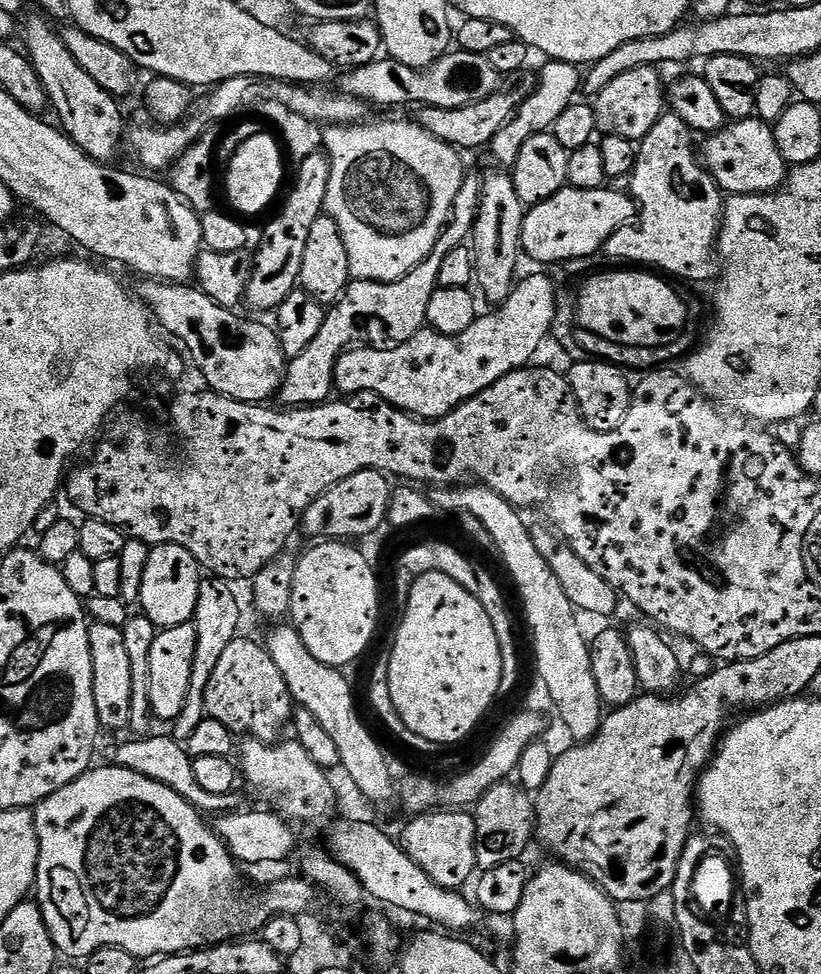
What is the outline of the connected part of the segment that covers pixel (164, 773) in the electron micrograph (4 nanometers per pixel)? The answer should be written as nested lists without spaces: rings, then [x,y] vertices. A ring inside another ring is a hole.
[[[144,734],[141,735],[139,738],[132,738],[136,740],[128,740],[125,742],[124,745],[121,746],[120,749],[116,752],[116,760],[115,763],[119,765],[119,767],[125,768],[126,770],[134,770],[134,774],[142,774],[146,778],[150,778],[154,782],[162,782],[162,786],[170,786],[170,790],[174,790],[174,794],[178,794],[181,796],[182,799],[184,799],[186,802],[190,802],[193,806],[195,806],[197,812],[201,814],[209,814],[208,812],[216,812],[215,814],[227,814],[230,812],[237,811],[241,807],[239,795],[236,794],[210,794],[206,790],[202,790],[202,786],[198,786],[198,782],[194,778],[194,766],[192,765],[193,757],[189,756],[188,749],[185,747],[181,741],[173,738],[171,735],[168,736],[152,736],[153,734]]]

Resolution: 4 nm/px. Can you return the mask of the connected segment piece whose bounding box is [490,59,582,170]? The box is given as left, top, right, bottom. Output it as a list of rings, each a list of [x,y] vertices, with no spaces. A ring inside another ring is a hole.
[[[549,59],[547,63],[544,69],[539,69],[534,94],[530,94],[530,98],[526,98],[526,102],[522,102],[519,110],[508,119],[506,126],[494,134],[490,151],[501,169],[511,170],[518,162],[518,154],[522,154],[522,146],[526,146],[530,138],[552,129],[554,122],[558,122],[558,117],[562,115],[562,110],[574,103],[581,91],[582,72],[577,65],[554,59]]]

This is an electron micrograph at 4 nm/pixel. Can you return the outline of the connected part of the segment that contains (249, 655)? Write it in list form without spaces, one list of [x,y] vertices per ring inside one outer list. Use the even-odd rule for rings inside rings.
[[[244,634],[237,635],[235,640],[222,650],[222,658],[218,658],[218,666],[214,666],[214,674],[210,674],[210,682],[204,695],[204,711],[207,719],[222,722],[233,734],[241,734],[254,740],[276,742],[285,735],[284,727],[294,720],[294,701],[286,686],[286,678],[282,678],[278,666],[274,666],[274,658],[270,658],[267,647],[263,643],[255,644],[247,640]]]

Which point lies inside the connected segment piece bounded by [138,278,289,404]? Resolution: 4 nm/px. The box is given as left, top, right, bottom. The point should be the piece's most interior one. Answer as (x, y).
(243, 359)

